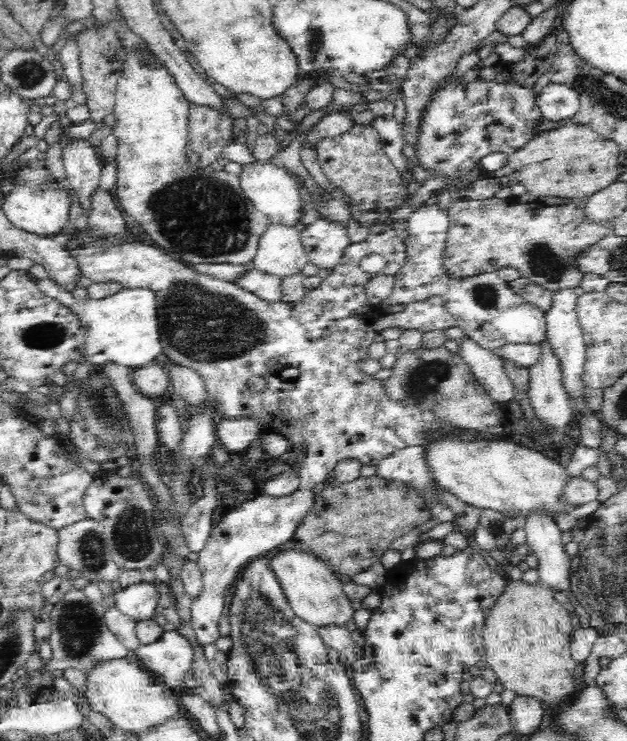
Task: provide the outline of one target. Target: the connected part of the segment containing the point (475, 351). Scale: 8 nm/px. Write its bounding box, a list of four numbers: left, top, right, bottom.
[457,336,518,406]

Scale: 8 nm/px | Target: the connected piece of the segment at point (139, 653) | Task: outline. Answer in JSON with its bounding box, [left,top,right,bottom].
[131,629,194,689]

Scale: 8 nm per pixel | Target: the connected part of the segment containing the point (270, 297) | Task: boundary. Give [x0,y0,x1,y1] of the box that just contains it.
[233,266,281,302]

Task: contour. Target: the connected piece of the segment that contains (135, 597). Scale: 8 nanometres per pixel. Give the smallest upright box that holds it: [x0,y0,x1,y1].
[114,582,159,623]

